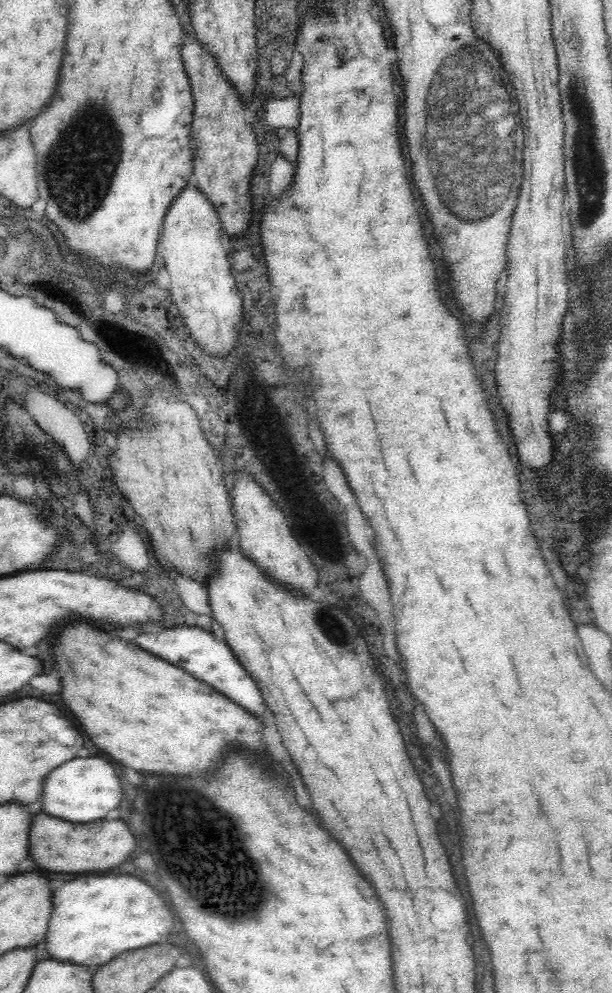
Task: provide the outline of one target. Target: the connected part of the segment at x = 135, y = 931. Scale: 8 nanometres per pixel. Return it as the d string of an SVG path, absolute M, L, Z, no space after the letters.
M130 874L82 876L54 890L45 940L52 959L95 969L119 954L160 943L172 930L170 904L152 884Z

